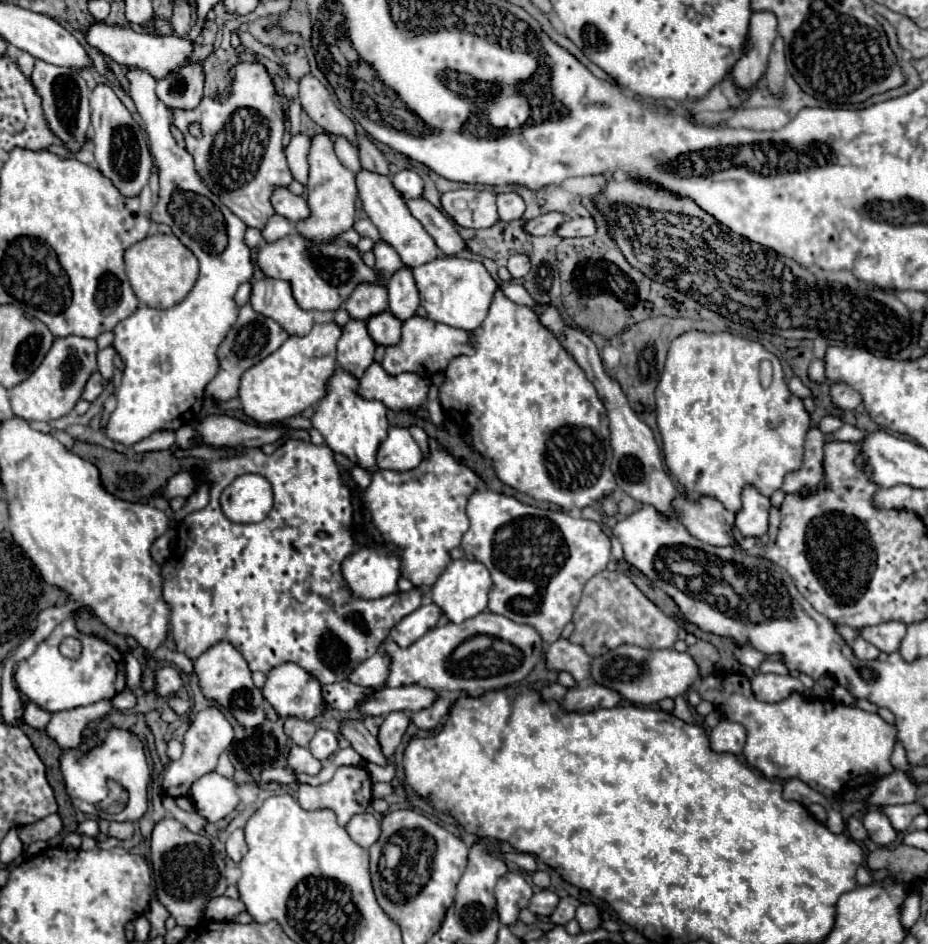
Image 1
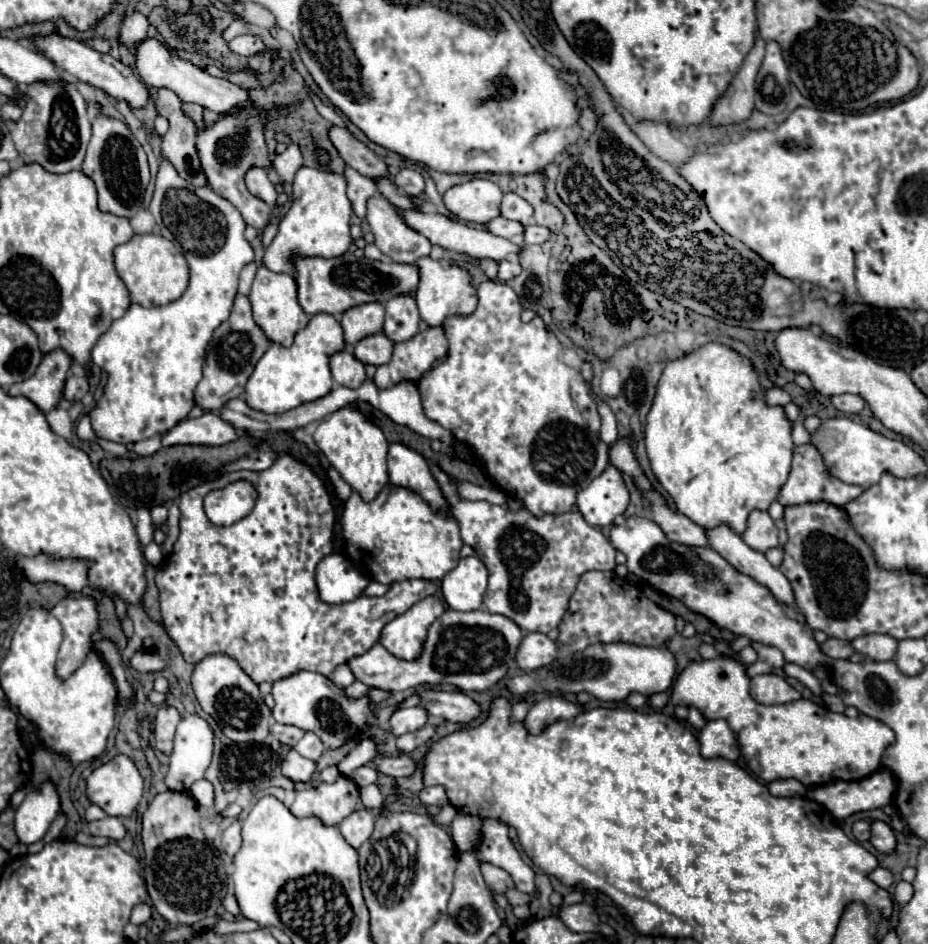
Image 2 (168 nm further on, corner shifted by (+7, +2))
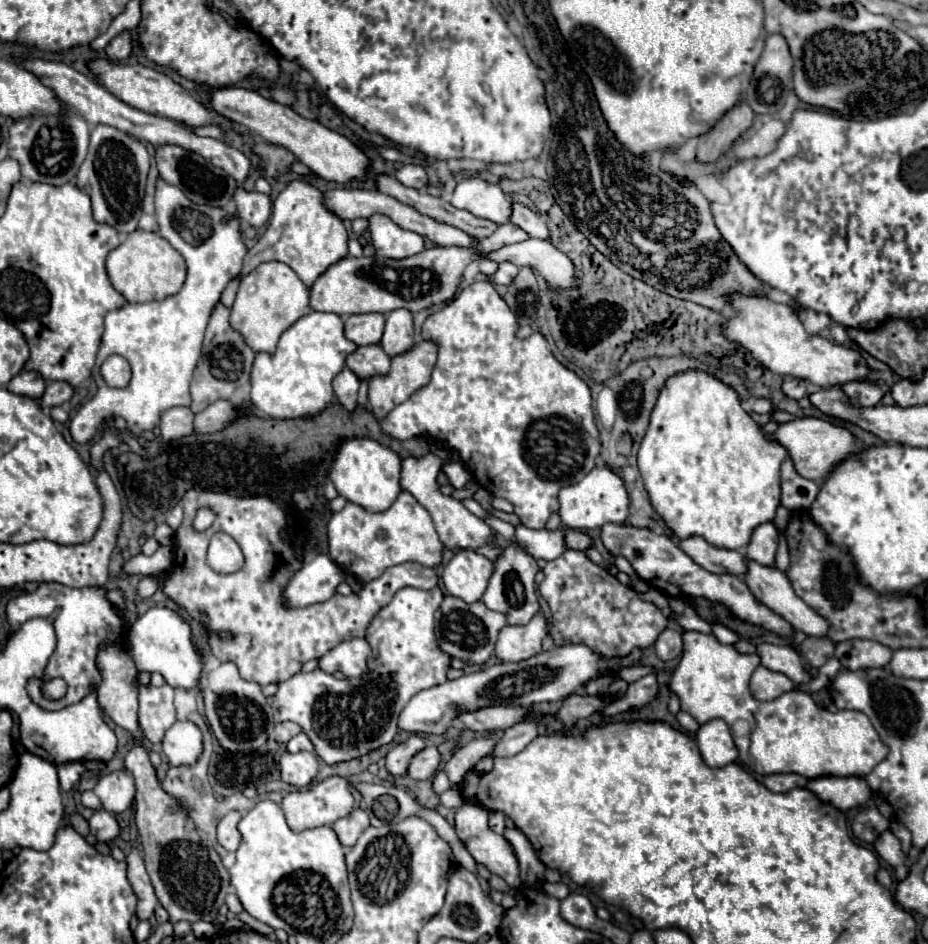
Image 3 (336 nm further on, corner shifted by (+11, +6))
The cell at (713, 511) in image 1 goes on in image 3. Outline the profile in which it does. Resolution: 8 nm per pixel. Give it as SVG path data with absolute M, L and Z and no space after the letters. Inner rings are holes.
M748 560L748 572L746 572L746 576L744 576L744 582L746 582L746 586L750 588L750 592L752 592L766 608L770 608L772 612L776 612L778 616L782 616L794 630L800 630L800 632L804 632L804 634L808 634L808 636L820 636L820 638L824 638L824 636L828 634L830 624L828 624L816 610L812 610L806 602L802 602L802 600L794 594L792 586L790 586L790 582L788 582L788 578L786 578L786 574L782 574L778 568L768 568L768 566L762 566L762 564L754 562L754 560Z

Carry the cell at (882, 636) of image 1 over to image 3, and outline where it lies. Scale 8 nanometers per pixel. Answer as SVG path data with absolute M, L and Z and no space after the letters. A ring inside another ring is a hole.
M848 640L836 644L834 656L842 668L884 668L892 658L892 650L872 640Z

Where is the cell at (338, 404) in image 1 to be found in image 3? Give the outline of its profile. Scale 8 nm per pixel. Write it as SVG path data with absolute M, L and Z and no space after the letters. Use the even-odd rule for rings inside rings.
M370 438L346 440L332 462L330 480L336 486L338 494L348 502L362 506L368 512L384 512L394 504L398 494L402 492L400 458L390 448L378 444L376 440Z

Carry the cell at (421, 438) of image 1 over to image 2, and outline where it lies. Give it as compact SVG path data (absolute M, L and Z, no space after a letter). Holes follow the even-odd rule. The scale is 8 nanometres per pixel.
M434 460L426 462L460 526L462 542L472 546L488 568L490 576L484 594L488 612L508 616L526 632L548 634L564 618L568 600L584 572L614 570L614 546L600 530L590 526L580 512L534 516L526 508L510 510L484 500L464 500L458 492L458 484Z

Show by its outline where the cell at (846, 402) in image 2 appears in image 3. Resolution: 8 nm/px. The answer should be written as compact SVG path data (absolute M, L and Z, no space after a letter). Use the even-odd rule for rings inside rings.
M856 380L842 386L850 402L856 406L876 406L884 398L884 390L868 380Z

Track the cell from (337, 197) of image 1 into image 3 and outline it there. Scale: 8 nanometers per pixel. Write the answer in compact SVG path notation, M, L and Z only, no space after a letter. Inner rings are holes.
M294 180L274 200L270 224L266 232L258 238L258 242L248 250L240 278L252 272L252 268L256 268L262 262L278 260L288 264L300 276L300 280L308 288L312 288L312 284L320 274L324 274L332 264L340 262L346 256L348 256L348 234L342 220L326 210L324 196L320 190L316 190L308 182Z

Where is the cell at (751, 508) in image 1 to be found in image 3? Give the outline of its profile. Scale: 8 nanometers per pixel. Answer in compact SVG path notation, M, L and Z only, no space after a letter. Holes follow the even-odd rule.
M766 522L754 530L752 540L746 546L746 556L762 566L774 568L776 548L778 548L778 530L772 522Z

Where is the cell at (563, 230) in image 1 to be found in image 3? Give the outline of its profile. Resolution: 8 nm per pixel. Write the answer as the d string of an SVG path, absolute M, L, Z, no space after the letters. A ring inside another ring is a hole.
M516 224L498 226L496 232L484 240L474 240L472 248L444 248L436 246L424 250L416 256L402 258L402 260L388 260L388 258L344 258L330 266L312 286L310 290L310 306L320 312L332 312L338 316L352 316L352 314L368 314L368 312L392 312L396 308L408 308L412 314L426 310L434 304L444 304L454 298L464 268L474 262L482 260L490 252L520 242L524 232L516 228Z

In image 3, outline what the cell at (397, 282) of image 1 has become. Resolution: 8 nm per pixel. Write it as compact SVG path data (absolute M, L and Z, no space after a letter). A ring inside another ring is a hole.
M400 308L386 314L386 328L382 336L382 348L390 358L408 352L414 346L414 326L412 312Z

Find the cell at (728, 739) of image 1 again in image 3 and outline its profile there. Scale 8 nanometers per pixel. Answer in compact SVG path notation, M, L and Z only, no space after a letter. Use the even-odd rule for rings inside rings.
M712 720L700 726L700 730L696 732L696 742L704 762L710 768L722 768L738 760L738 748L724 720Z

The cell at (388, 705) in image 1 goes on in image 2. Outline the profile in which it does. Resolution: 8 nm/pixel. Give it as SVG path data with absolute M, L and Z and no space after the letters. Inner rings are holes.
M420 688L418 696L420 696L420 706L430 716L440 716L440 718L446 718L452 722L466 724L480 714L478 704L460 690L444 692L438 688L434 688L434 690L432 688Z

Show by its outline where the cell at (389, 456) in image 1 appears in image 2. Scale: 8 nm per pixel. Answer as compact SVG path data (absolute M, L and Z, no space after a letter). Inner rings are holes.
M390 444L388 448L388 476L390 482L396 486L410 488L418 492L424 500L430 502L434 510L446 510L446 502L436 480L430 474L430 468L422 454L404 446L404 444Z

